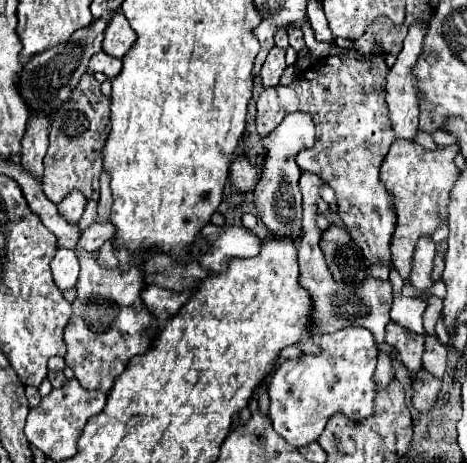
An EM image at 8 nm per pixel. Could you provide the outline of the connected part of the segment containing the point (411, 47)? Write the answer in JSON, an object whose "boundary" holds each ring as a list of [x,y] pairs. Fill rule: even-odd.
{"boundary":[[[419,21],[409,25],[409,33],[403,41],[403,51],[397,55],[397,63],[391,67],[387,75],[387,105],[389,105],[389,117],[393,123],[393,131],[397,139],[413,139],[417,133],[417,121],[419,121],[419,89],[417,79],[413,77],[413,65],[417,63],[417,57],[421,55],[425,33],[429,29],[429,21]]]}

